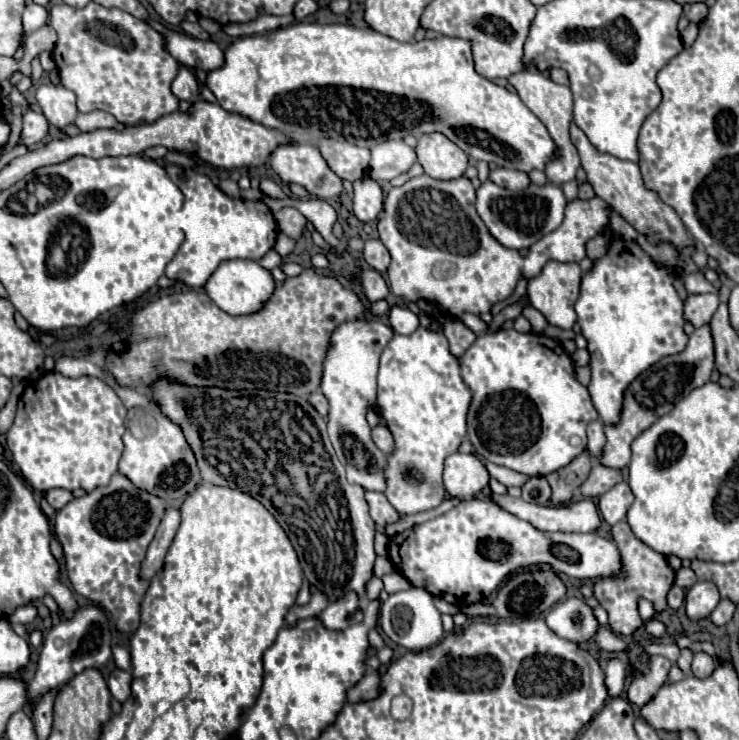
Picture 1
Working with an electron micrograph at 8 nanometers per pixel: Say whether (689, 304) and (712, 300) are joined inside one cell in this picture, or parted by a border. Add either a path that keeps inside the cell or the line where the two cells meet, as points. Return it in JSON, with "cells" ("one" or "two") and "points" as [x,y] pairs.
{"cells":"one","points":[[701,309]]}

